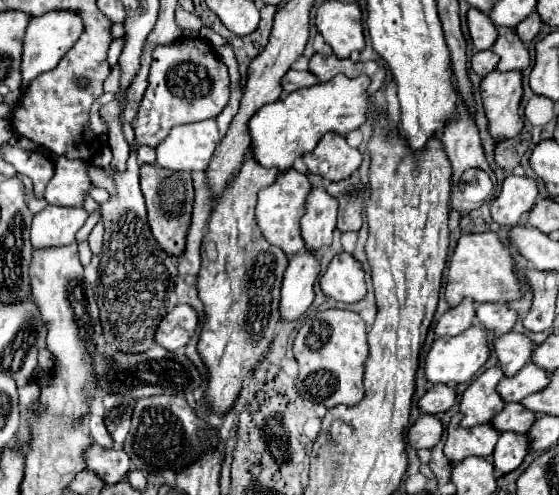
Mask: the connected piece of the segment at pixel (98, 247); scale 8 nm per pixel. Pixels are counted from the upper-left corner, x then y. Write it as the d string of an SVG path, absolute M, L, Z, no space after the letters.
M99 221L94 228L92 229L89 237L88 243L89 247L93 254L99 255L102 251L103 246L103 234L104 234L104 226L101 221Z

